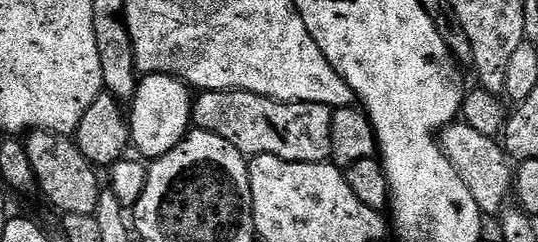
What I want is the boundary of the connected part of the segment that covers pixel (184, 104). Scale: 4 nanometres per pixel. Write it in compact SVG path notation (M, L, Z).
M142 75L128 107L133 150L138 150L137 154L146 161L156 160L168 153L191 130L193 113L191 88L182 80L171 75Z

